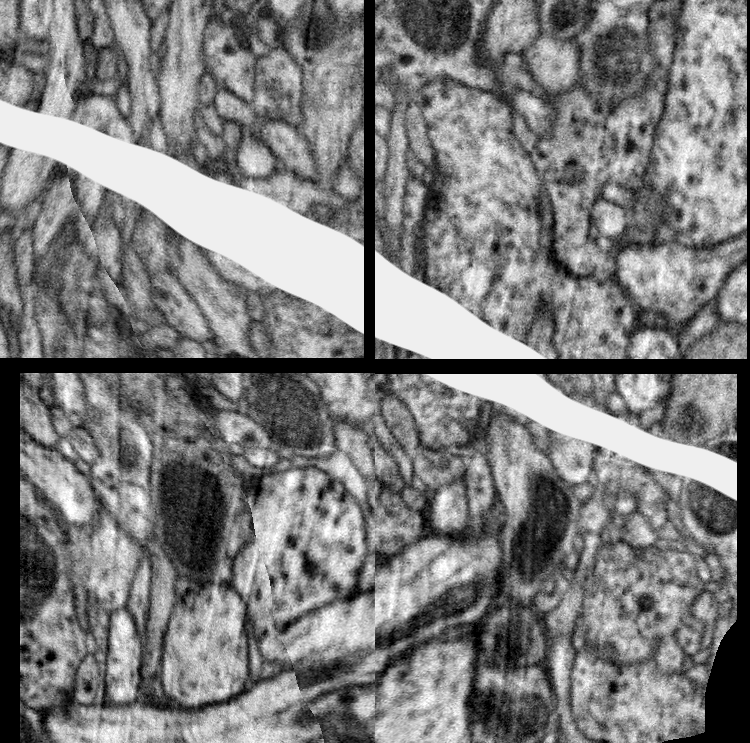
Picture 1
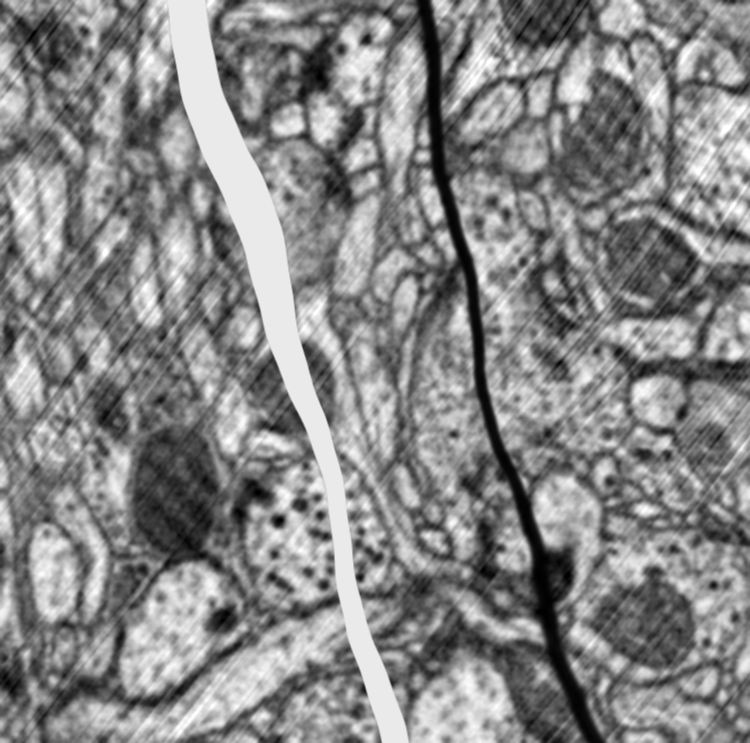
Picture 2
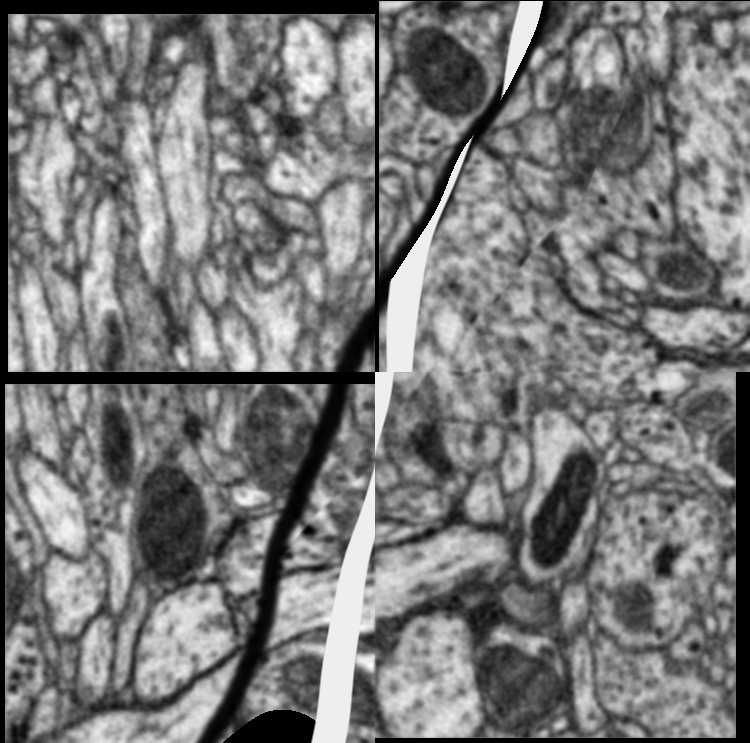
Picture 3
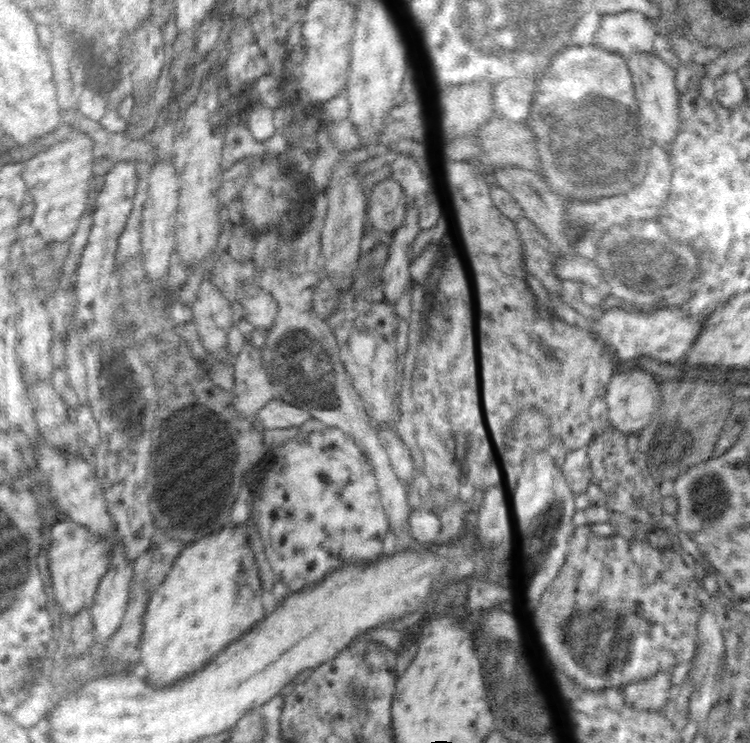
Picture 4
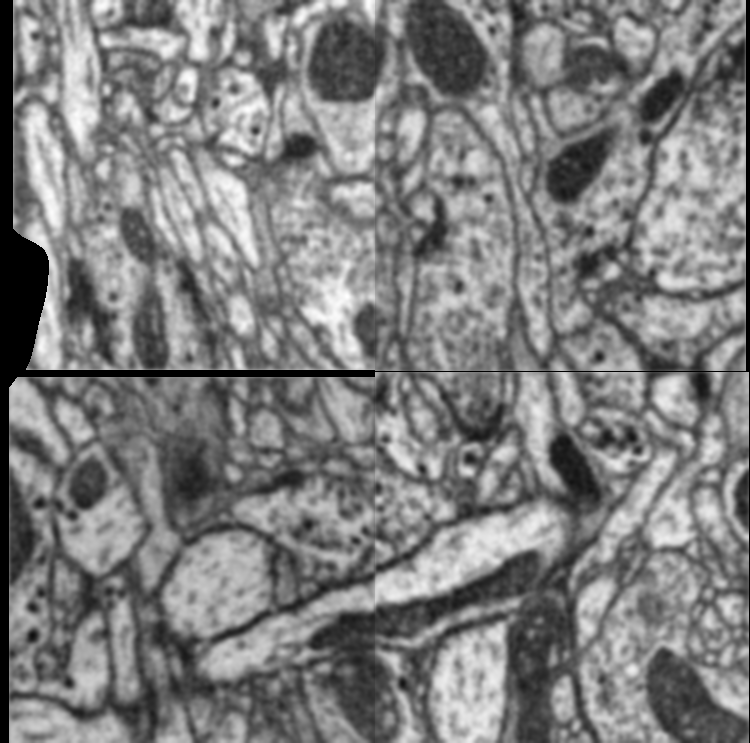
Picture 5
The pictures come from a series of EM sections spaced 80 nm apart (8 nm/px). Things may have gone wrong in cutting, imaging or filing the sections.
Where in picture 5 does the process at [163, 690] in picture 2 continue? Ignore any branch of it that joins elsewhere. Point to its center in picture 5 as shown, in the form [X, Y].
[222, 585]

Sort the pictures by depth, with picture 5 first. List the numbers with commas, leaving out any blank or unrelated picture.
5, 1, 3, 4, 2

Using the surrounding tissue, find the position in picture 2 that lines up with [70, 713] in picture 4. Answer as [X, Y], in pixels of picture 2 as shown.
[51, 714]

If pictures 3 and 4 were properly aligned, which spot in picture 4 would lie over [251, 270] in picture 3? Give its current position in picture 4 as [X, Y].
[258, 239]

